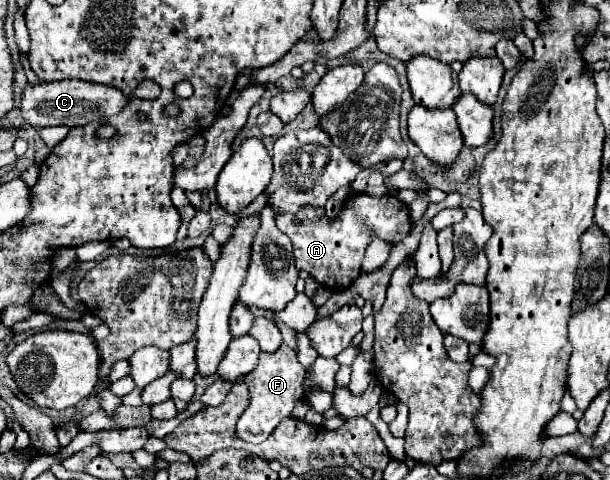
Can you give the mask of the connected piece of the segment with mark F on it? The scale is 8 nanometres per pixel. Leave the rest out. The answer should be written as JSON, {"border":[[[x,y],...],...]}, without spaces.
{"border":[[[285,343],[275,353],[261,353],[257,367],[245,375],[245,383],[251,393],[251,403],[237,421],[237,437],[247,443],[263,443],[283,417],[289,417],[295,403],[303,397],[305,369],[297,359],[297,353]]]}

